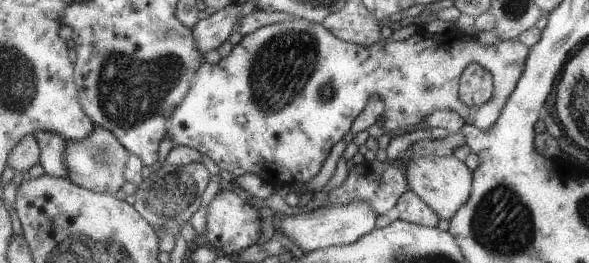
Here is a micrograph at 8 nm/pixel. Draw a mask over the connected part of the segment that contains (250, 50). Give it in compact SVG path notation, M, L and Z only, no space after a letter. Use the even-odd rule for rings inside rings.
M294 18L284 23L265 25L241 37L241 40L236 45L232 46L229 54L220 58L216 64L209 64L203 60L202 65L199 66L199 70L195 72L196 76L191 83L191 88L187 90L187 94L185 94L183 100L181 100L179 106L176 106L170 112L171 116L169 116L166 125L167 134L165 134L164 138L169 138L169 140L177 146L181 145L197 150L197 152L200 152L203 156L210 158L217 165L219 171L227 170L233 177L249 172L272 185L274 190L283 186L291 188L294 185L299 185L311 180L311 178L319 172L319 168L321 168L321 164L323 164L323 161L328 156L331 146L341 140L345 133L349 131L351 122L353 122L355 116L363 110L363 106L365 106L367 100L369 100L369 96L373 96L373 94L384 104L384 112L381 115L380 124L383 131L387 132L387 134L391 132L394 133L401 127L408 127L403 134L417 130L415 126L419 126L419 124L423 122L423 118L427 118L433 110L452 110L457 116L463 119L464 123L471 124L471 126L481 130L491 128L491 126L495 124L497 118L499 118L501 110L503 110L503 106L505 106L507 98L509 98L509 94L513 92L513 87L523 72L527 52L529 52L528 46L521 44L517 38L499 41L498 44L481 46L475 40L473 34L459 41L444 41L441 34L429 32L424 32L424 34L419 35L413 34L405 40L393 41L392 43L385 43L385 40L379 40L379 42L375 42L375 44L371 44L371 46L357 46L356 44L351 44L335 38L335 35L331 34L322 24L320 25L305 19ZM469 64L479 64L479 66L483 67L483 70L487 70L487 72L491 74L494 84L494 94L491 104L479 107L468 107L459 100L457 88L459 77L461 76L461 72L463 72L465 67L469 66Z

